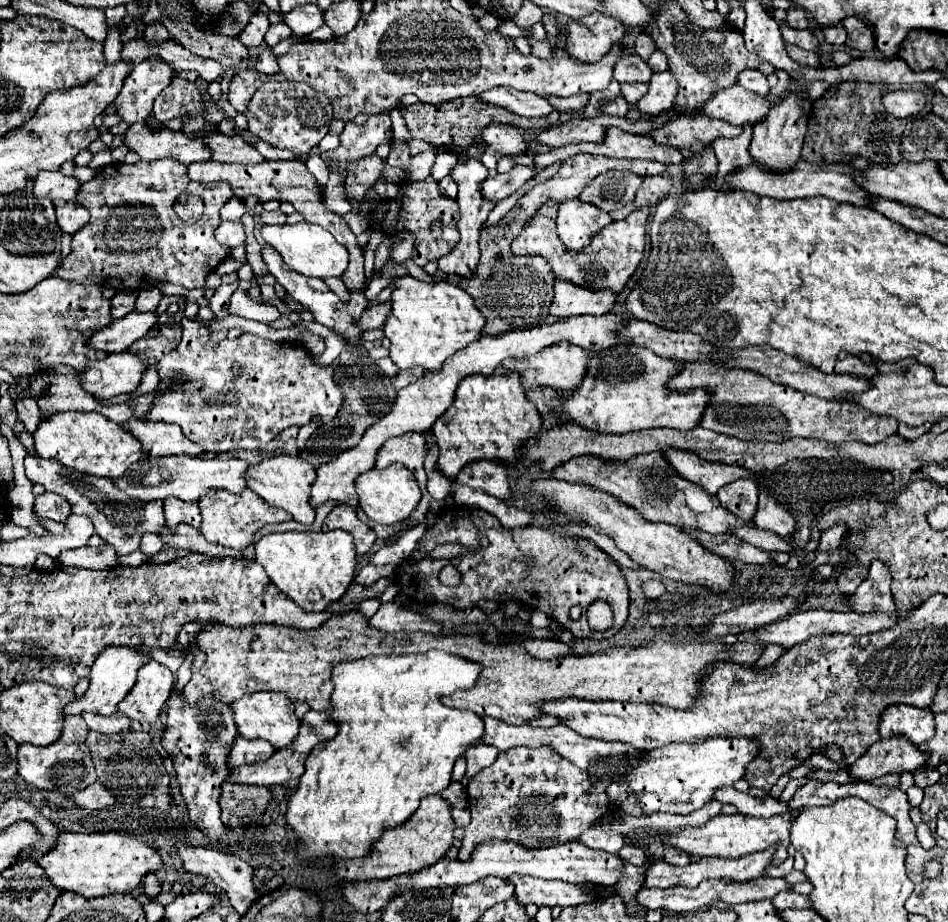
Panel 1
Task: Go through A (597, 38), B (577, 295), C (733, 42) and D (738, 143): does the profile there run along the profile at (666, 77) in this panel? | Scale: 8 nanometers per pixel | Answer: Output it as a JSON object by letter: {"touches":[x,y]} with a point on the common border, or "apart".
{"A":"apart","B":"apart","C":{"touches":[676,82]},"D":"apart"}

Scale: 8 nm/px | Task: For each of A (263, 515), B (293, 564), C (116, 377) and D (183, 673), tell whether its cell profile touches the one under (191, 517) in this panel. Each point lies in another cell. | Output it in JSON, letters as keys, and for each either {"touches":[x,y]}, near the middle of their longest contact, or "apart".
{"A":{"touches":[199,513]},"B":"apart","C":"apart","D":"apart"}

